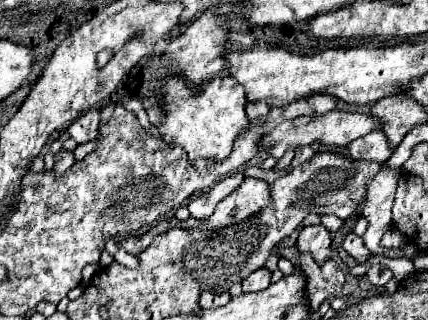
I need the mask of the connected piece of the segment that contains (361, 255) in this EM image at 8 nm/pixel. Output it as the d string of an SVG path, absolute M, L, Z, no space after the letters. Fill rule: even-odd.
M349 232L349 234L345 236L341 248L345 248L357 262L365 262L365 260L371 256L371 252L363 246L363 240L361 240L355 232Z

